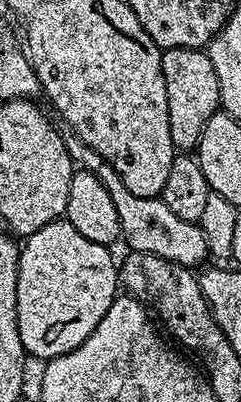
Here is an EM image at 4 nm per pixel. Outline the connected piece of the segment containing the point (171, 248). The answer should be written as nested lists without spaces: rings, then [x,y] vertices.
[[[67,134],[65,141],[70,158],[75,164],[81,170],[90,171],[96,177],[100,177],[104,189],[108,189],[112,202],[116,204],[116,214],[120,217],[121,242],[126,242],[130,251],[152,253],[156,257],[164,257],[164,261],[172,261],[176,265],[191,269],[201,268],[207,262],[204,233],[198,228],[197,223],[189,223],[181,217],[176,217],[176,213],[172,213],[172,209],[168,209],[168,205],[164,205],[160,197],[136,197],[136,193],[128,193],[128,185],[120,181],[120,173],[116,173],[116,169],[112,169],[112,165],[108,165],[108,161],[104,161],[104,157],[96,153],[96,149],[84,145],[84,141],[80,141],[78,135]]]

